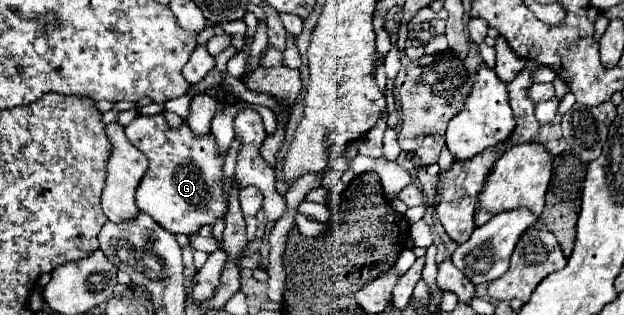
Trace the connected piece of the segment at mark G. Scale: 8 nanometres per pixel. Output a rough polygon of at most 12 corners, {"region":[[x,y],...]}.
{"region":[[137,116],[137,206],[173,234],[225,216],[213,134]]}

